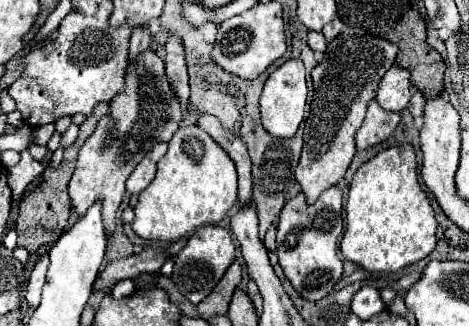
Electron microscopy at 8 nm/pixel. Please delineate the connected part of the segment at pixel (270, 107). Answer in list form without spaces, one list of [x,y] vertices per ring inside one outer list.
[[[290,58],[282,66],[278,66],[266,80],[264,92],[260,96],[260,112],[262,124],[268,134],[276,138],[292,138],[304,120],[304,104],[306,104],[306,72],[304,62],[300,58]]]

